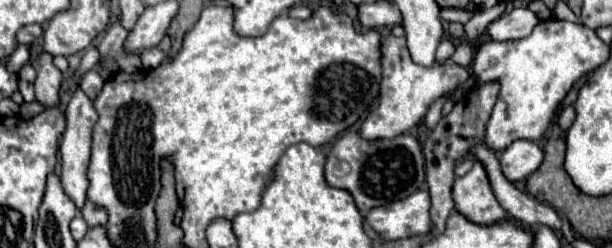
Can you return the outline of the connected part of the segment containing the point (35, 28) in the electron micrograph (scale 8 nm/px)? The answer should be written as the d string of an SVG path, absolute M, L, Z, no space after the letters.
M39 24L23 26L23 28L17 32L17 42L19 42L19 44L33 44L41 34L43 34L43 28L41 28Z

